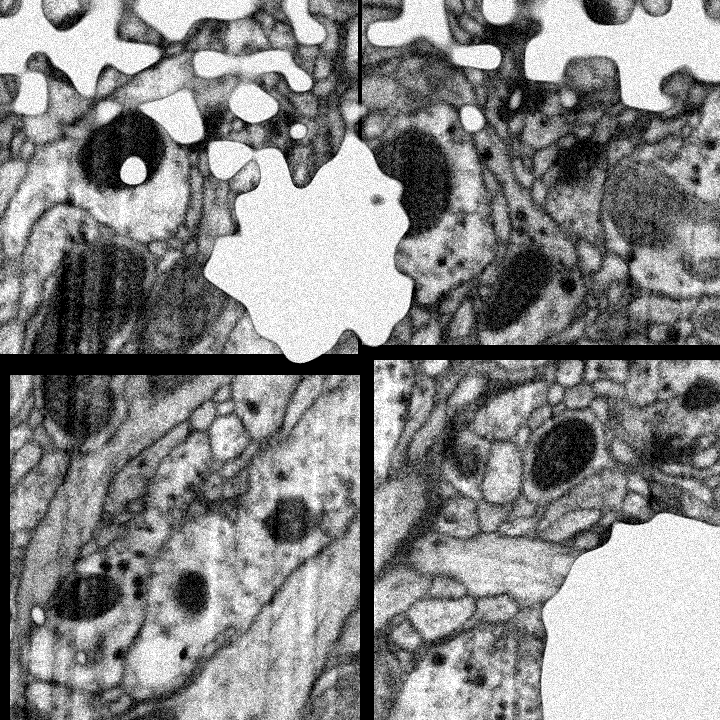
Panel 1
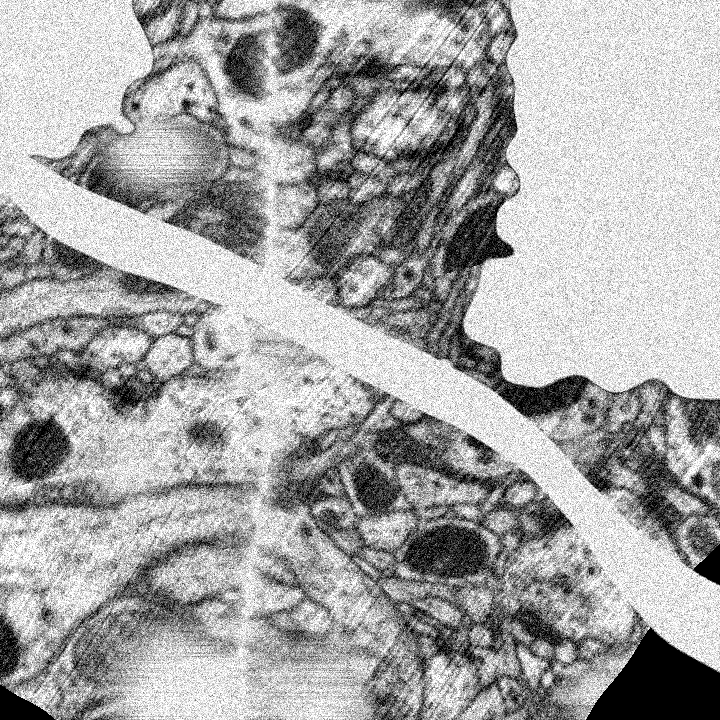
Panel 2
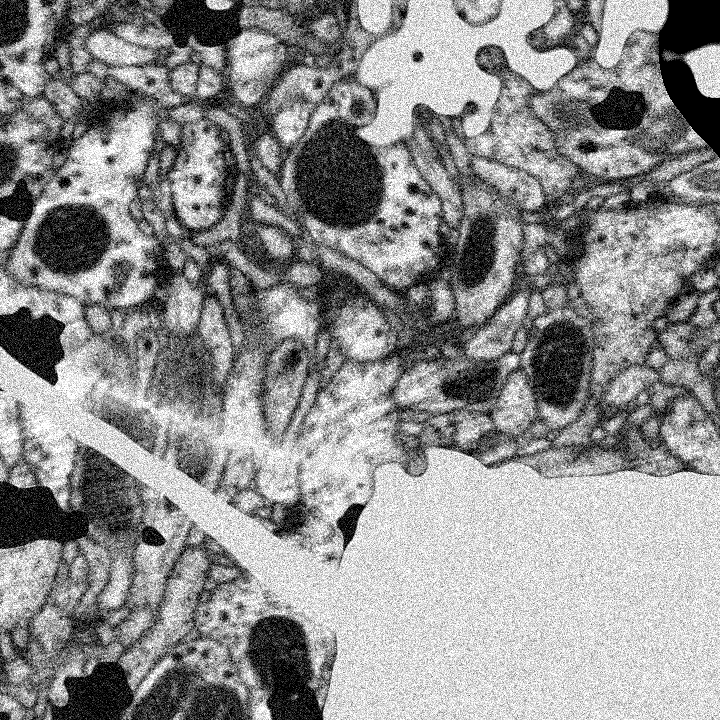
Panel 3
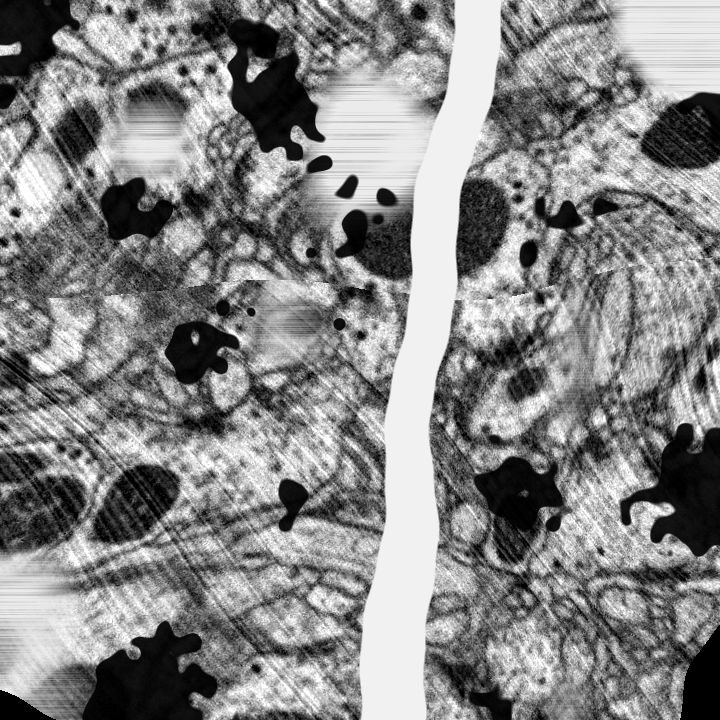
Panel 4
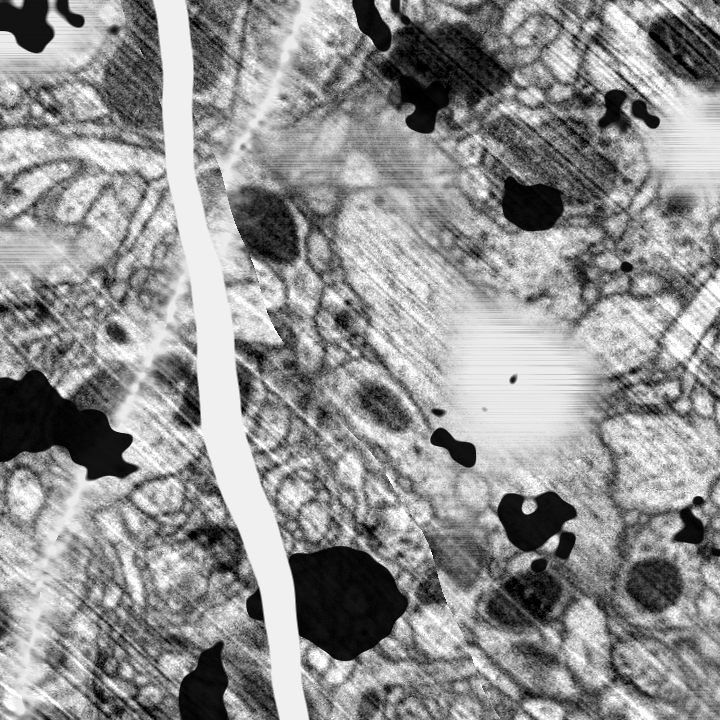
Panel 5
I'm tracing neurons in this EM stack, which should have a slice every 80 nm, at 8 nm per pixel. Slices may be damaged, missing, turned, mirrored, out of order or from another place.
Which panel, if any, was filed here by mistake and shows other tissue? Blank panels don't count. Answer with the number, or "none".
5

